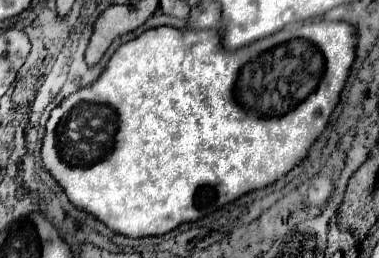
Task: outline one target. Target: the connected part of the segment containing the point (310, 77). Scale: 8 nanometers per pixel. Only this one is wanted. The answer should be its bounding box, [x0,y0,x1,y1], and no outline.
[40,21,354,237]

